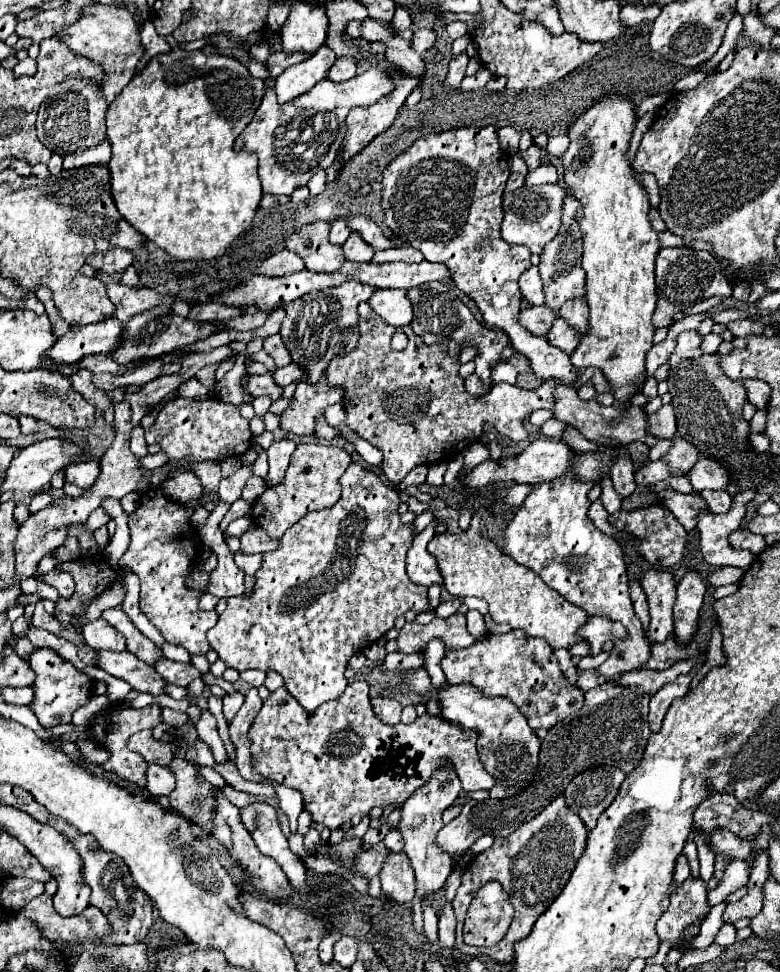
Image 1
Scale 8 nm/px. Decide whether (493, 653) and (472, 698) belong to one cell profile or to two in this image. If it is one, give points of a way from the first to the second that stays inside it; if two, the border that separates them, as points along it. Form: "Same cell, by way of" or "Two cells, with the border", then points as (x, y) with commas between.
Two cells, with the border (447, 682), (451, 684), (472, 684), (488, 697), (507, 697), (528, 718), (530, 727), (536, 730)

